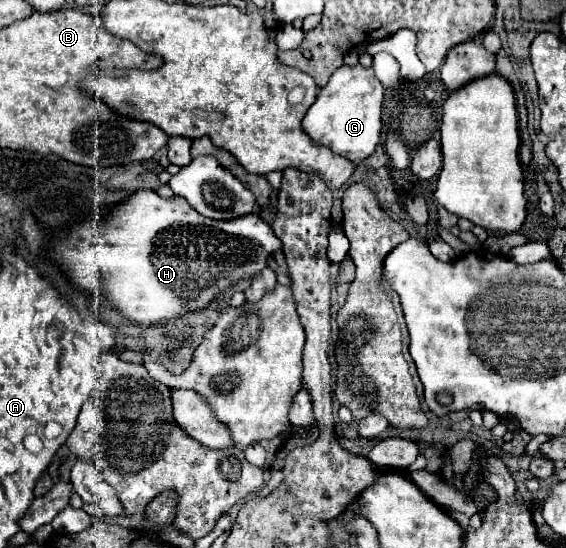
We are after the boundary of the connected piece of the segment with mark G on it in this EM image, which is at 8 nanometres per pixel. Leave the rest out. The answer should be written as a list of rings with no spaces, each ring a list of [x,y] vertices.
[[[343,65],[339,67],[329,83],[319,91],[317,101],[309,107],[307,115],[303,117],[305,133],[329,147],[333,153],[343,155],[353,163],[361,163],[367,159],[381,137],[381,103],[383,103],[383,85],[373,75],[373,69],[363,65]]]

